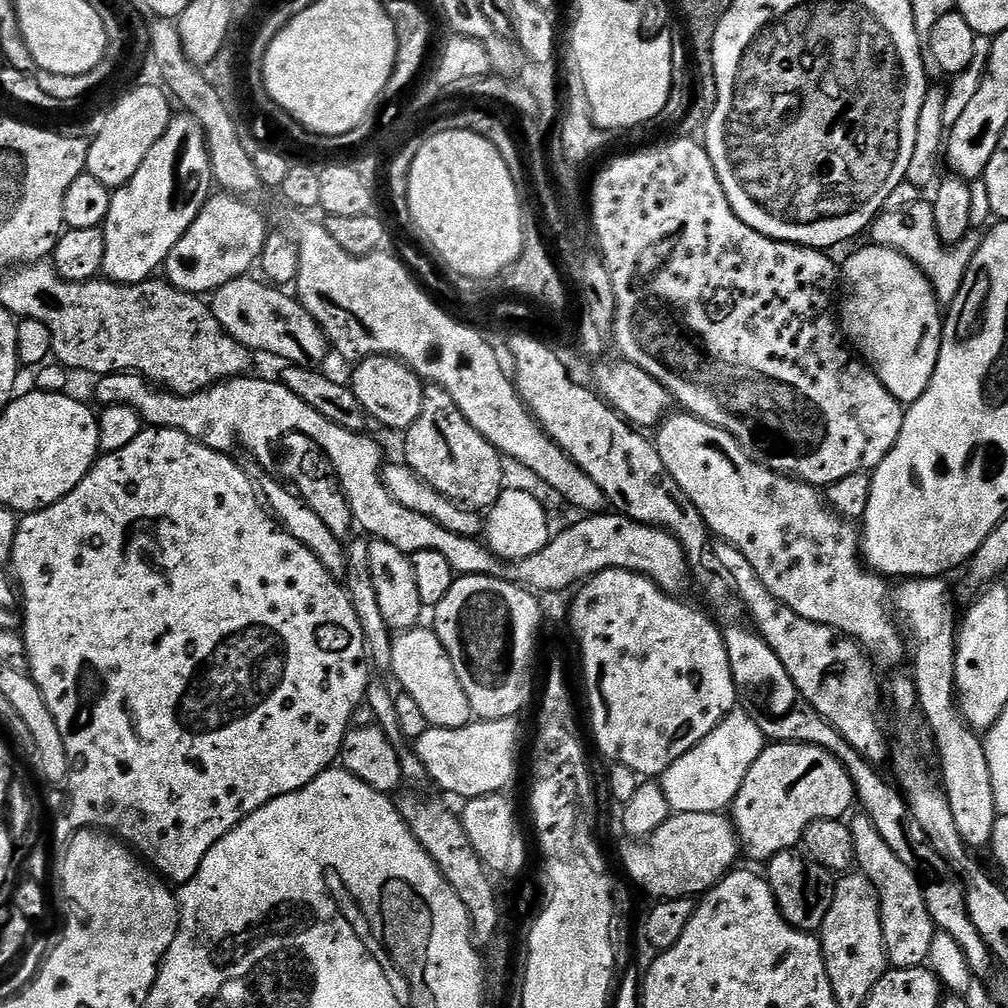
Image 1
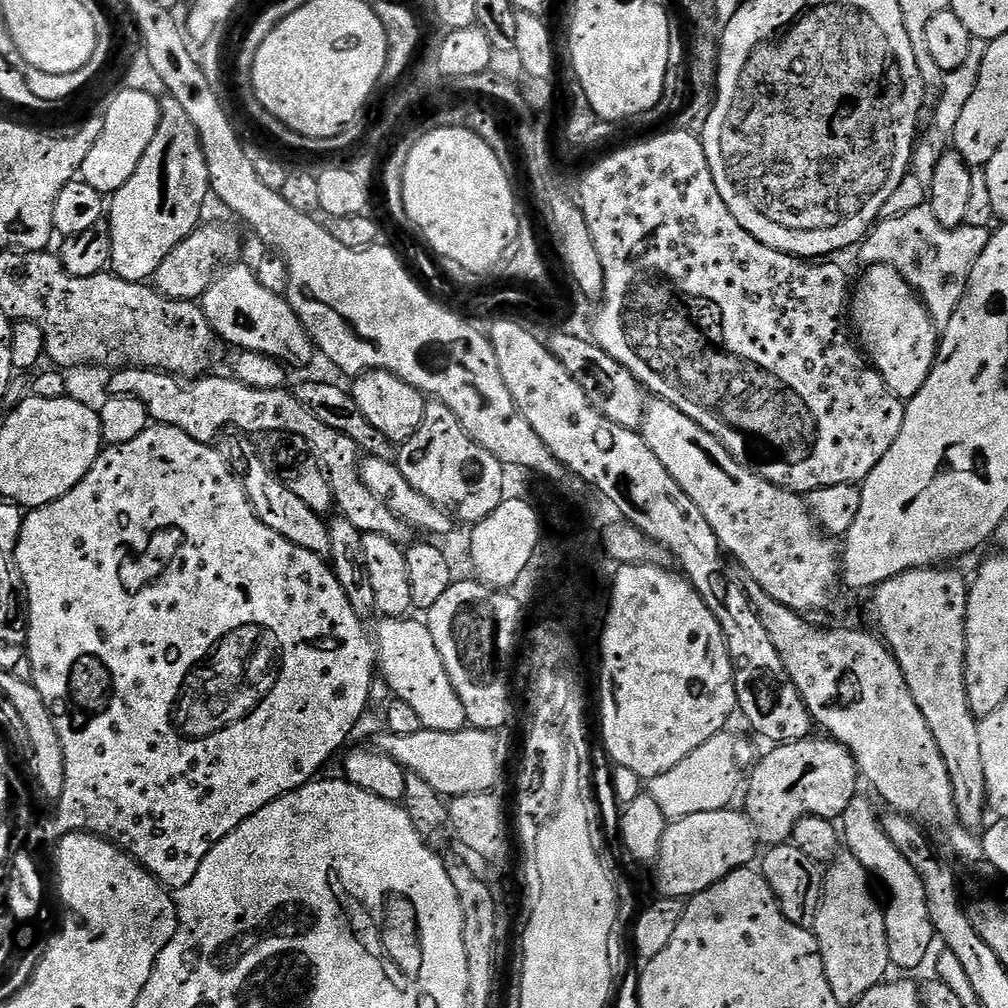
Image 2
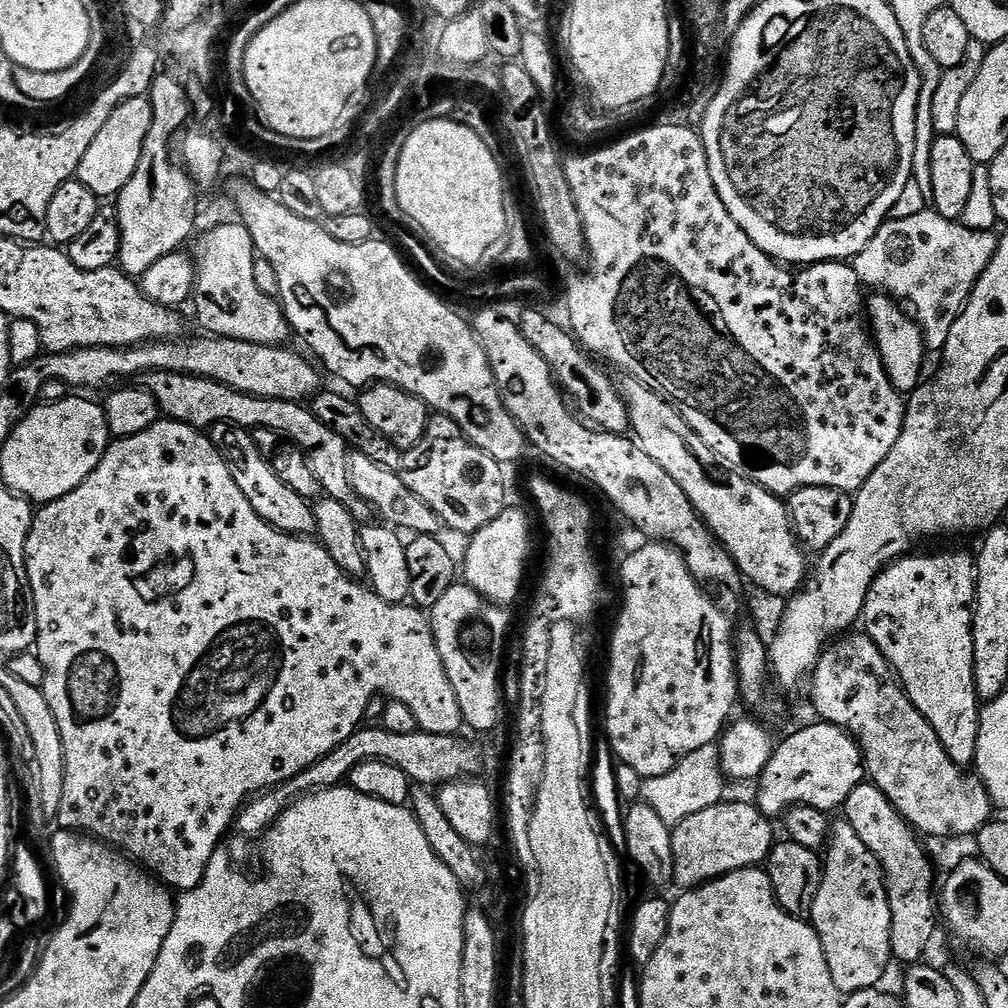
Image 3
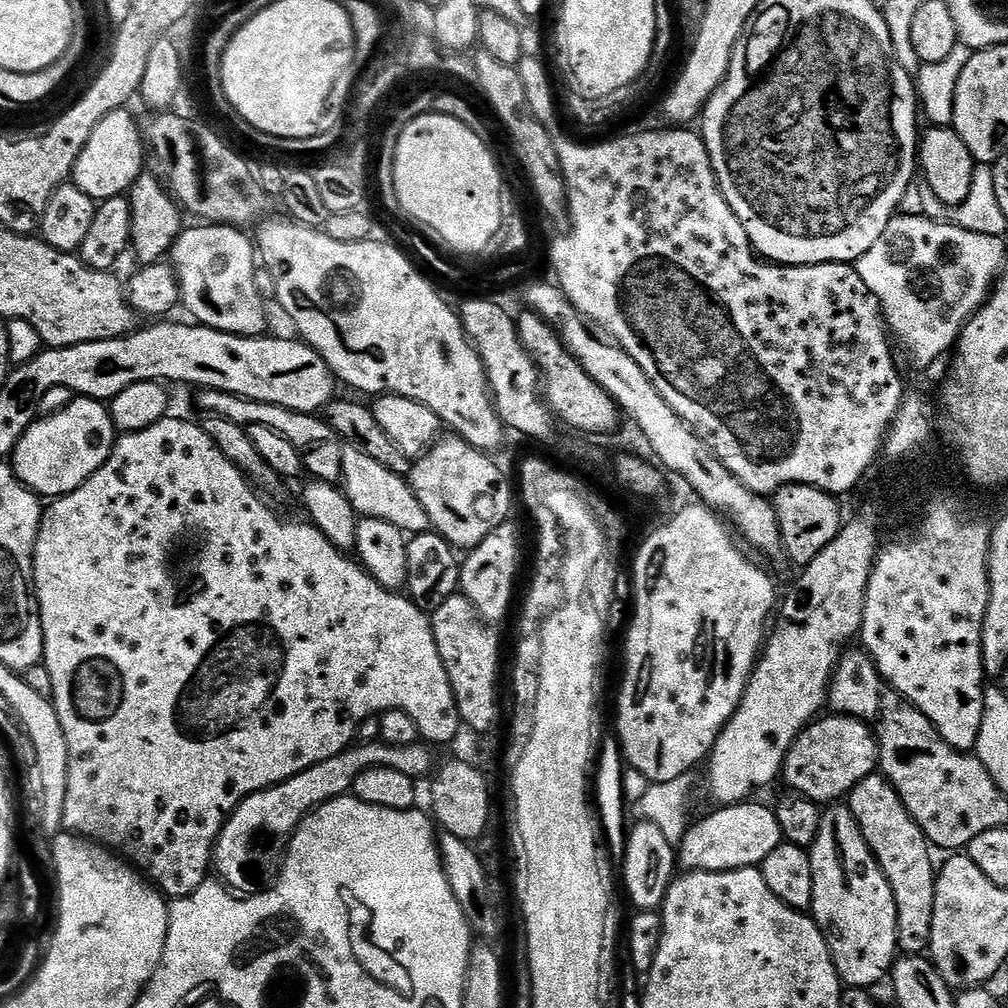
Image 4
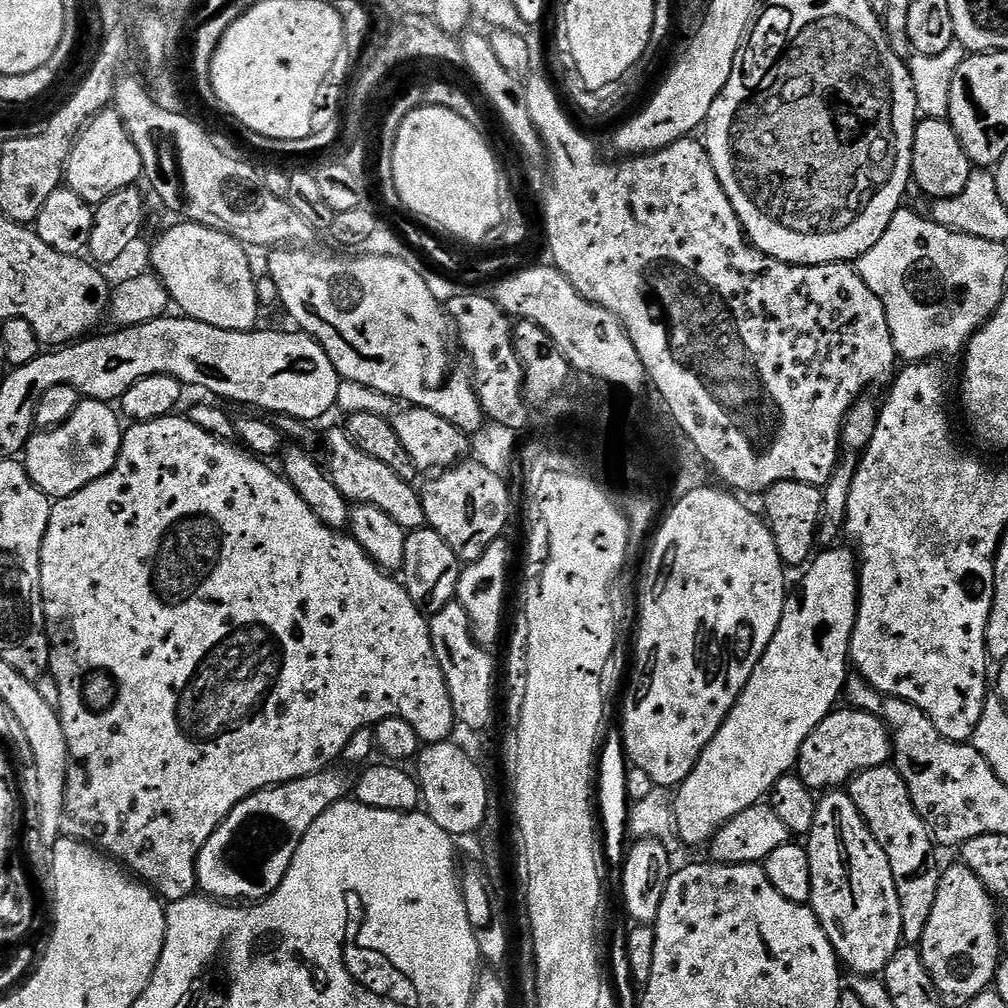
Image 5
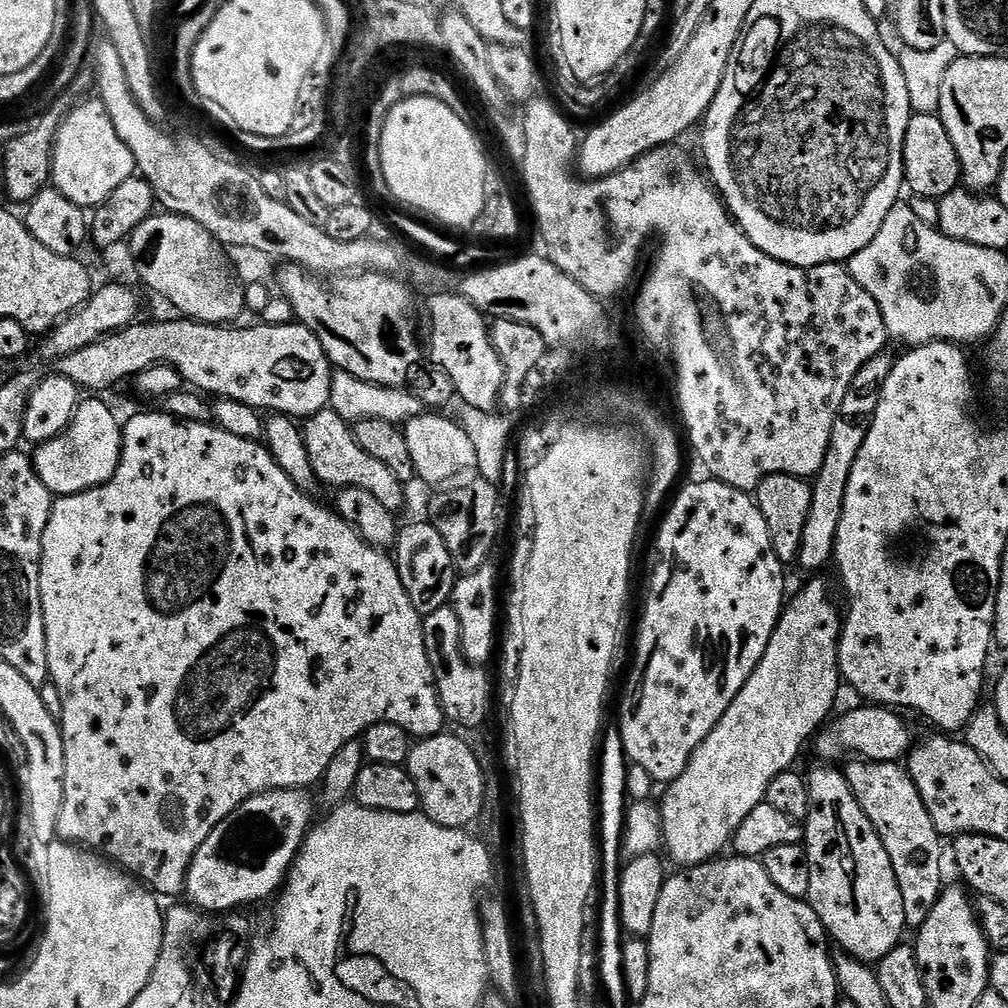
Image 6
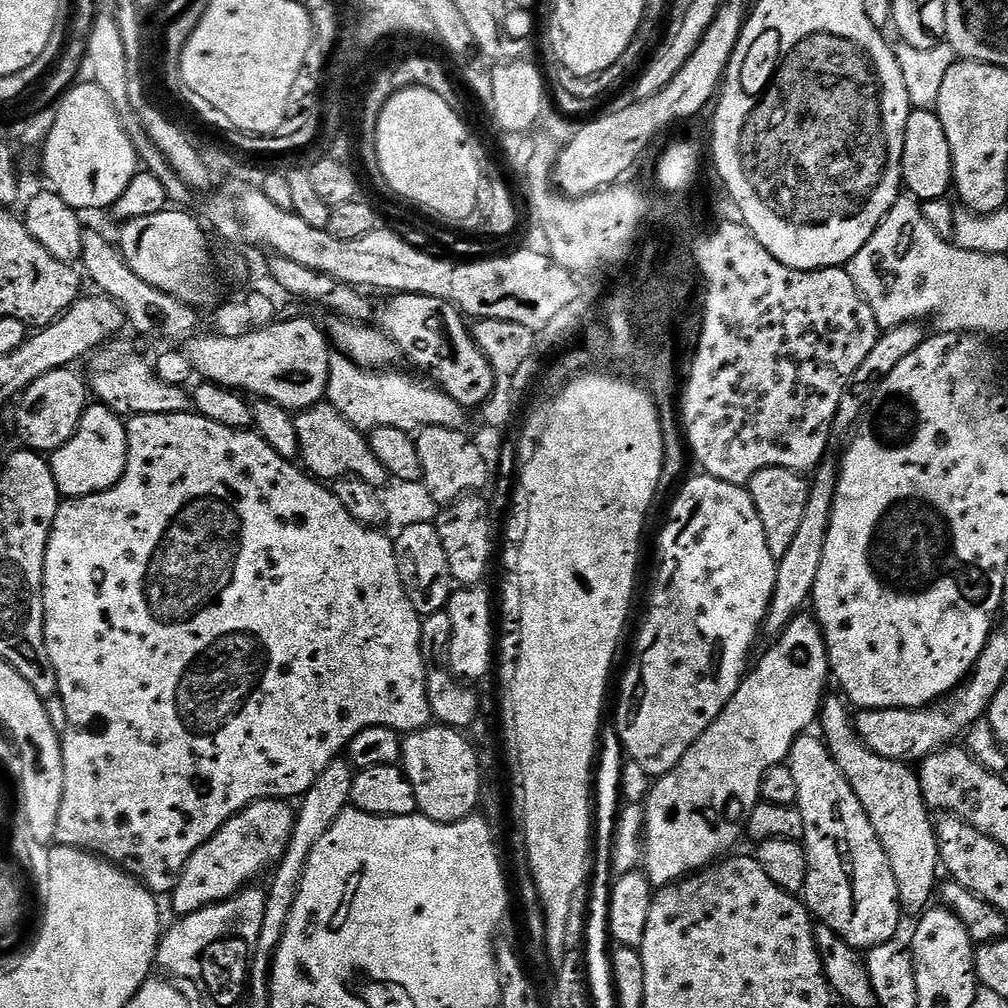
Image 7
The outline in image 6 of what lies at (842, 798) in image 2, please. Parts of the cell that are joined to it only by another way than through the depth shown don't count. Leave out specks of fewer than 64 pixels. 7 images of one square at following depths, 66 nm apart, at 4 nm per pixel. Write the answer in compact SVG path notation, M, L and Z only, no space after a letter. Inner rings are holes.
M887 706L864 707L868 708L852 708L845 716L837 715L820 729L815 737L814 745L816 744L817 754L824 759L821 761L840 762L845 758L863 758L894 764L905 759L911 751L912 741L910 742L908 724L900 717L903 715ZM843 756L848 757L843 758Z

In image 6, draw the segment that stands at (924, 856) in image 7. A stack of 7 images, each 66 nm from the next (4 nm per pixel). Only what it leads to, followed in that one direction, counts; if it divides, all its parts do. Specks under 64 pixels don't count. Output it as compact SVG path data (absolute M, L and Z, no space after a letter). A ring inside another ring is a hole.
M856 758L845 763L842 771L848 779L850 790L854 790L854 798L858 798L858 806L862 806L862 814L870 818L870 826L874 826L878 838L882 838L882 846L886 846L886 854L890 854L894 878L898 878L898 890L902 890L902 910L906 910L906 925L909 929L918 930L926 918L930 918L930 910L934 910L934 902L938 902L946 884L943 868L946 852L940 849L942 837L922 802L922 794L918 794L918 786L914 786L907 767L900 762L891 764Z

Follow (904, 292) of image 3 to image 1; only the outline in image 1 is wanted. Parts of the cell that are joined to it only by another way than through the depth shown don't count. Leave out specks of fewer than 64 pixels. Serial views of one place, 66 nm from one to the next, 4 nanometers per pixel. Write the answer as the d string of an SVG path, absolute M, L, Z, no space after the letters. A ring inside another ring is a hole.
M931 203L908 204L905 208L896 208L893 212L881 211L870 225L871 243L882 248L893 248L907 260L912 261L920 273L932 284L932 291L941 305L951 305L964 281L964 272L968 268L969 257L948 256L949 249L937 238L933 222Z

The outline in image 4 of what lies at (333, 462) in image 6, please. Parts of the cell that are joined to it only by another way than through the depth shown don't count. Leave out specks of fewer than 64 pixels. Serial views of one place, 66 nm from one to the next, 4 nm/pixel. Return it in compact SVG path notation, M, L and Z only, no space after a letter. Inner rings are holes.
M345 447L342 454L342 487L357 516L390 522L390 526L398 526L398 530L406 534L429 531L426 510L422 510L422 502L418 502L416 492L407 479L394 474L394 470L386 470L382 462L362 454L362 450Z

